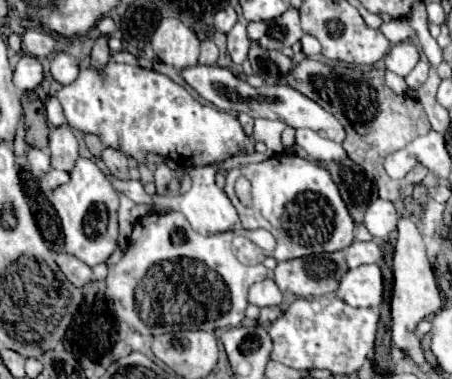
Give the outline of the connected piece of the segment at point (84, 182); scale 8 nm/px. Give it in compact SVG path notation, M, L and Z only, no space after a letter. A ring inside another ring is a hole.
M79 159L69 175L71 175L69 183L53 189L49 201L53 203L61 219L61 227L65 235L65 251L69 255L75 255L89 267L95 267L99 263L105 263L107 257L117 247L119 195L93 159Z

